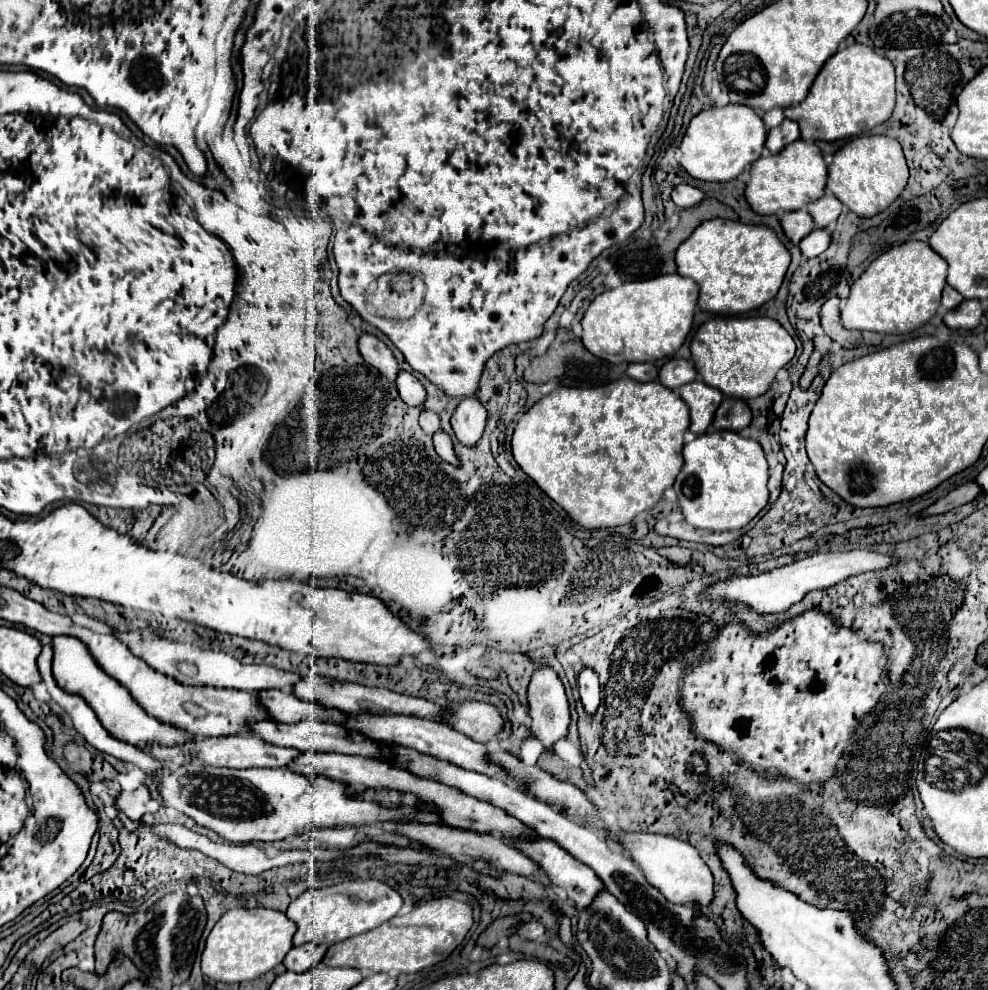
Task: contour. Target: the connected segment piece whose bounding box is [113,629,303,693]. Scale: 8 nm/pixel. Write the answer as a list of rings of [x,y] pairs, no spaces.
[[[113,629],[113,635],[129,649],[133,651],[135,657],[143,659],[153,667],[157,673],[165,673],[167,677],[173,677],[181,685],[189,687],[225,687],[225,689],[237,689],[237,691],[269,691],[269,689],[291,689],[301,681],[301,673],[287,673],[269,665],[243,665],[235,657],[229,657],[227,653],[215,653],[215,651],[203,651],[203,649],[193,649],[189,645],[165,641],[159,637],[145,639],[141,633],[131,633],[131,631],[117,631]]]

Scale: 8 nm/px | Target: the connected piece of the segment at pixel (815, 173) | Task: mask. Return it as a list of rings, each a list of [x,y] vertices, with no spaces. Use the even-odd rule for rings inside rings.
[[[797,139],[781,153],[759,157],[751,167],[751,179],[745,189],[745,197],[751,209],[759,215],[775,215],[785,211],[803,209],[809,201],[823,195],[827,183],[827,163],[821,149],[813,141]]]

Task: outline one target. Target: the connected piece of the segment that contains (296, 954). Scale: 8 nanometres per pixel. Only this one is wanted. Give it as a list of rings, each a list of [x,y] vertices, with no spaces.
[[[305,943],[301,947],[293,947],[287,957],[285,957],[285,967],[289,971],[307,971],[311,967],[315,967],[317,963],[323,961],[325,957],[325,951],[327,951],[327,945],[313,945],[313,943]]]

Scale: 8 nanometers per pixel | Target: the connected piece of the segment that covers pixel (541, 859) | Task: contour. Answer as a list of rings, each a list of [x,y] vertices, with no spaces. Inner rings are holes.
[[[539,837],[535,841],[525,841],[525,839],[513,839],[513,847],[521,849],[523,853],[527,853],[533,861],[537,861],[543,869],[543,873],[549,877],[549,881],[553,885],[559,885],[567,891],[569,899],[573,899],[577,903],[577,909],[587,909],[601,891],[605,891],[605,885],[603,881],[593,873],[593,869],[589,869],[587,865],[583,865],[581,861],[573,859],[565,849],[561,849],[555,841],[551,839],[545,839],[545,837]]]

